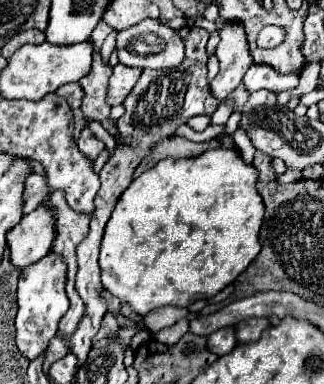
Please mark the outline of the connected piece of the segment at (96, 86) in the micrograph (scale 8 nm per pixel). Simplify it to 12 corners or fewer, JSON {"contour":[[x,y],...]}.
{"contour":[[94,51],[90,75],[78,81],[84,89],[80,109],[100,121],[112,137],[116,123],[106,103],[112,67]]}

